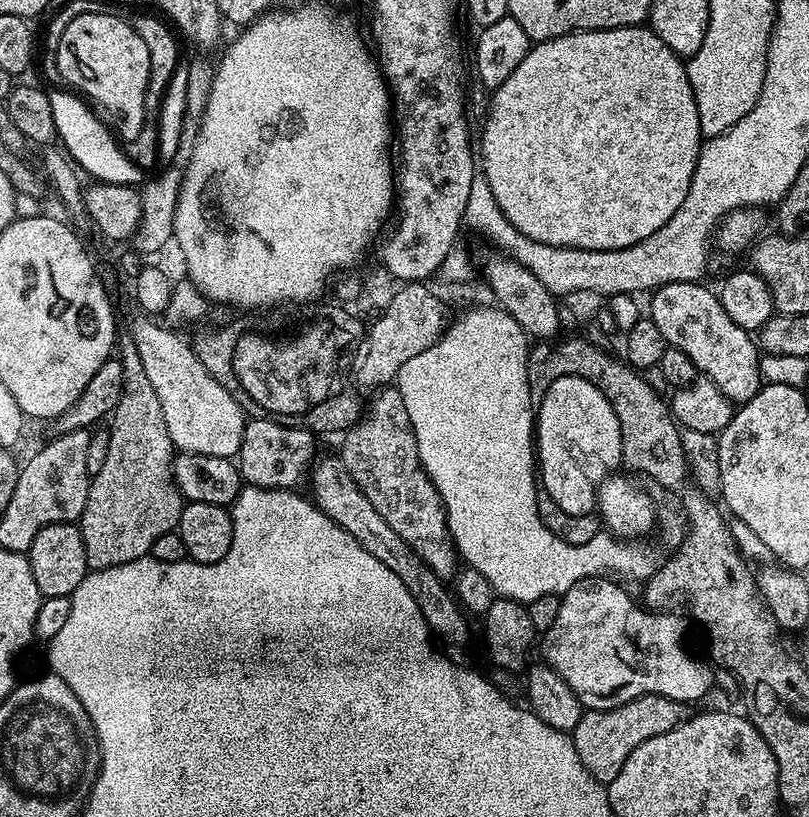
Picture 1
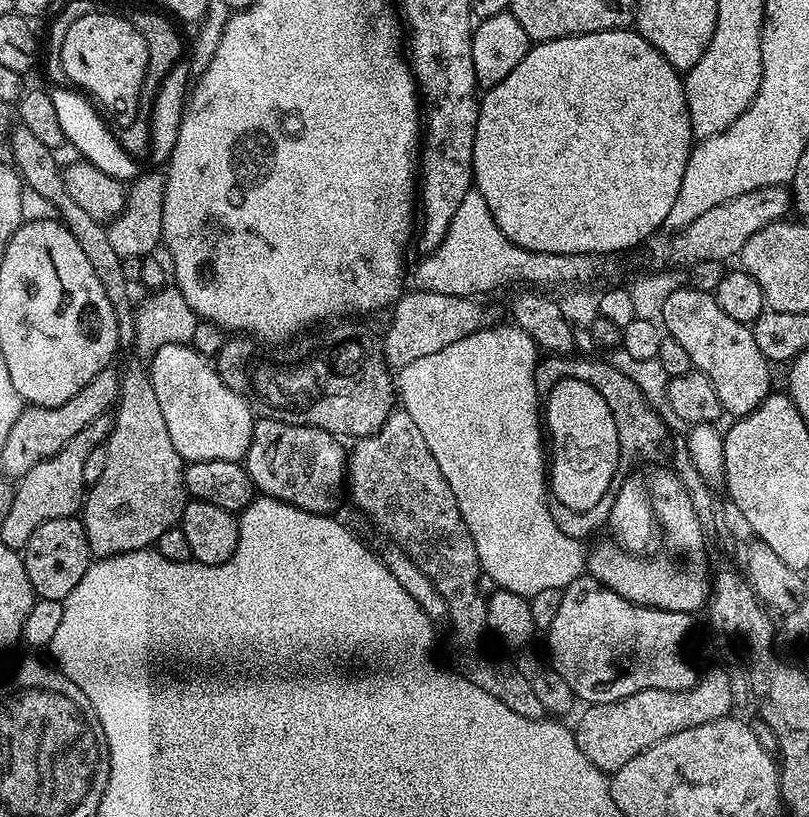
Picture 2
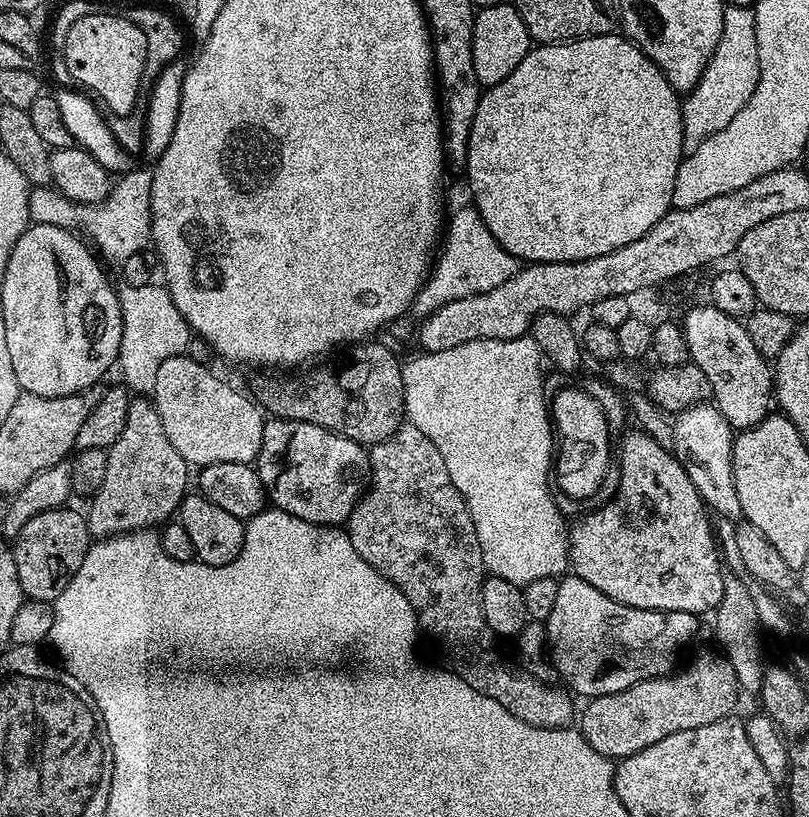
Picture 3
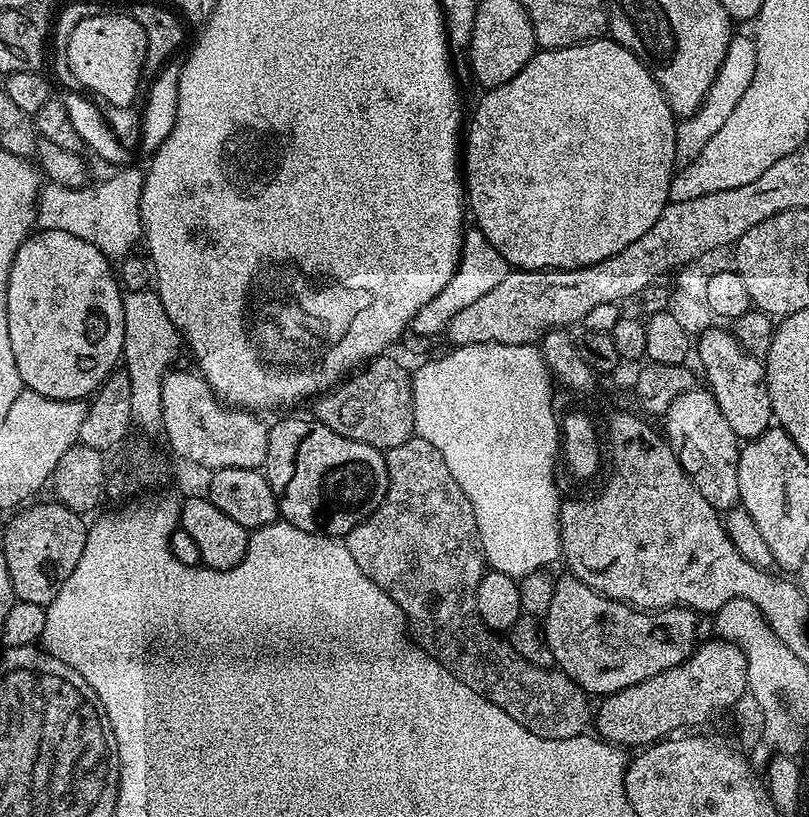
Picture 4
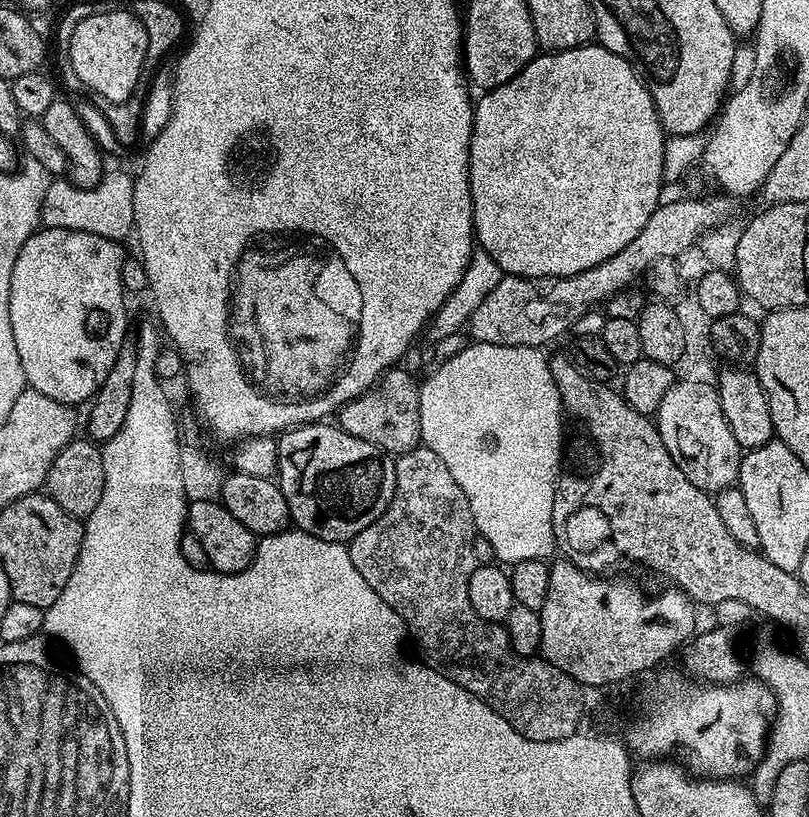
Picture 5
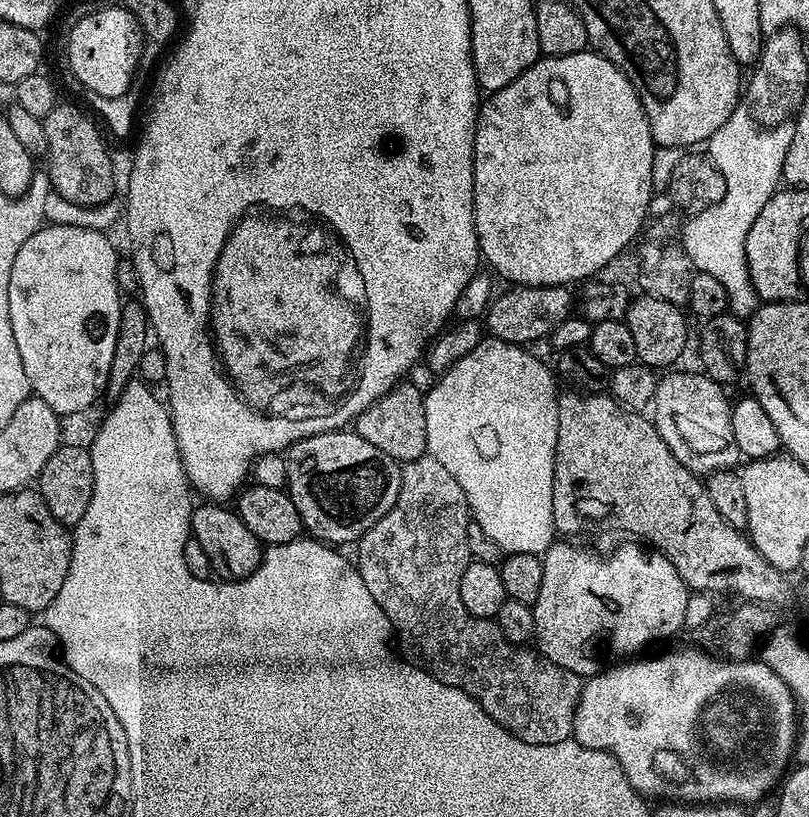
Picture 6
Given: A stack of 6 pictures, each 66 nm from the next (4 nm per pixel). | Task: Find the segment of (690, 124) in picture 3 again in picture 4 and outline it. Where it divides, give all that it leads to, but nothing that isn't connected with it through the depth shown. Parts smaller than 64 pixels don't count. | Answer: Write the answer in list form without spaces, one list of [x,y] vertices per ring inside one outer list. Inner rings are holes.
[[[733,35],[728,43],[726,58],[722,58],[722,66],[718,66],[718,74],[714,74],[714,82],[710,82],[710,90],[706,90],[706,98],[702,98],[702,106],[694,110],[694,114],[683,117],[676,126],[676,141],[674,142],[674,154],[676,164],[683,166],[693,164],[702,154],[706,142],[718,134],[718,130],[730,118],[734,106],[746,94],[750,82],[754,82],[754,70],[756,69],[756,42],[751,35]]]

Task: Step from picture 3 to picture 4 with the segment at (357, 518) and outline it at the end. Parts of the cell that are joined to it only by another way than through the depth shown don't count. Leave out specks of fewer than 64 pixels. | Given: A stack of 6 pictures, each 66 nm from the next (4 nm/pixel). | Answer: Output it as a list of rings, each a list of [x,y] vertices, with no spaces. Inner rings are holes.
[[[413,434],[409,440],[402,442],[402,446],[387,449],[386,459],[388,462],[388,493],[384,495],[384,501],[362,523],[354,526],[354,530],[350,530],[346,537],[350,555],[353,556],[354,562],[358,562],[358,570],[362,570],[362,574],[366,574],[366,578],[370,578],[370,582],[374,582],[374,586],[386,590],[386,594],[390,594],[390,598],[394,598],[394,602],[398,602],[400,615],[408,621],[408,631],[414,643],[430,658],[434,658],[439,664],[446,666],[446,670],[450,670],[450,674],[454,674],[454,678],[458,678],[458,682],[470,686],[470,690],[482,694],[482,698],[486,698],[490,702],[494,702],[494,706],[506,710],[506,714],[510,714],[510,718],[514,718],[514,722],[518,722],[518,726],[526,726],[526,730],[530,730],[530,734],[538,734],[542,738],[550,738],[551,740],[574,738],[581,735],[587,729],[584,727],[587,724],[589,727],[590,724],[589,693],[580,689],[567,674],[555,667],[539,668],[526,662],[526,658],[519,656],[508,645],[507,639],[501,633],[493,632],[492,629],[487,628],[478,614],[476,583],[483,578],[486,571],[484,551],[478,534],[478,522],[474,518],[474,506],[470,506],[470,498],[466,498],[466,494],[462,494],[462,486],[458,486],[458,482],[454,482],[454,474],[450,474],[446,462],[442,459],[442,454],[438,454],[438,450],[434,450],[434,446],[430,446],[430,442],[426,442],[422,437]]]

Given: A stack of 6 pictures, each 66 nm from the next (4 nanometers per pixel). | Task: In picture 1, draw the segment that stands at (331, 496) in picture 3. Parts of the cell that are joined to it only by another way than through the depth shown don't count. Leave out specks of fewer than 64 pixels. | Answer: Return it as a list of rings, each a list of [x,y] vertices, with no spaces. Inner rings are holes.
[[[249,419],[244,425],[242,446],[238,453],[240,479],[254,488],[295,489],[305,483],[314,464],[317,437],[306,428],[291,428],[269,420]]]

